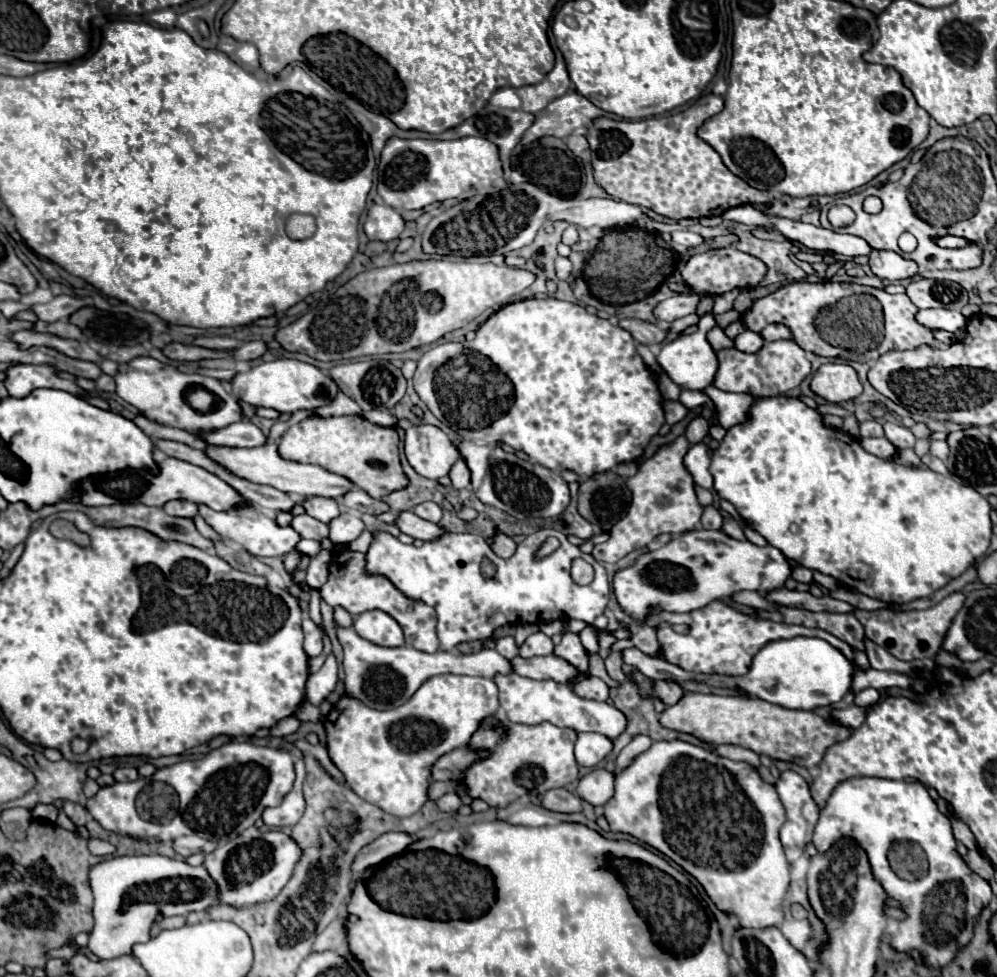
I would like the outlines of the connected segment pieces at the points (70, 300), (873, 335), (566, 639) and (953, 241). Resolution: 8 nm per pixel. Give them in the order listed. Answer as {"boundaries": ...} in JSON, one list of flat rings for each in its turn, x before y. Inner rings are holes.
{"boundaries":[[[56,296,52,302,48,304,36,304,32,306,32,310,36,312,38,320,44,320,44,322,58,322,58,320,66,320,70,318,76,310,80,310,84,306,84,300,82,298,76,298,76,296]],[[792,282,764,298,754,300,740,320,754,332,760,332,772,322,784,324,792,330,792,338,802,350,824,358,868,362,878,360,890,350,916,350,924,344,932,348,938,346,934,332,916,320,916,312,918,308,906,294,892,296,886,290,856,282]],[[566,632,566,634,562,636,562,642,554,648,554,654,566,658,570,664,574,664,574,666,580,670,580,676,576,678,576,682,586,676,586,670,588,670,588,652,586,652,584,646,580,644,578,634]],[[946,234,946,236,940,236,934,240,938,246,942,248,964,248,964,246,970,246,972,242,966,242,966,238,958,238,954,234]]]}

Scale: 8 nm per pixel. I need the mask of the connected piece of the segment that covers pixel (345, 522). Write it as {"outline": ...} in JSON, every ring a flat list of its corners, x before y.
{"outline":[[342,512,328,526,330,526,330,540,336,546,342,546,342,544,348,544,348,542,356,540,364,530,362,518,354,512]]}

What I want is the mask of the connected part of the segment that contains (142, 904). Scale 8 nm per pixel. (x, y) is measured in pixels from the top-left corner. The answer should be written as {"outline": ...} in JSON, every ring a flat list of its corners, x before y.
{"outline":[[114,856,98,862,90,870,90,888,94,894,94,930,88,948,96,956,132,956,136,942,150,938,150,926,164,910,188,914,216,904,218,886,204,866,190,866,166,856]]}

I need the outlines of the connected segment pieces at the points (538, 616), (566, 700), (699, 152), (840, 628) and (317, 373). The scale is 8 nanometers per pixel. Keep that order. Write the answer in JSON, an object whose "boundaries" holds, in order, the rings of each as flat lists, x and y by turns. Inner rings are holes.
{"boundaries":[[[544,528,526,536,518,544,516,554,508,560,498,558,490,544,476,534,444,532,422,546,406,546,386,532,374,532,374,540,366,552,366,572,390,578,402,594,426,602,436,610,438,640,444,652,450,652,460,642,474,640,480,640,484,648,494,648,496,628,504,624,528,624,528,616,534,618,530,622,548,622,562,616,592,624,604,614,610,596,610,582,604,566,594,560,592,554,584,554,578,546,570,544,566,536,554,528],[548,536,556,536,560,548,542,560,534,560,534,552],[484,558,496,564,496,574,490,580,484,580,480,574,480,562],[576,558,594,566,596,574,588,586,576,586,570,578,570,566]],[[518,674,510,676,494,676,494,682,498,684,500,690,500,708,504,708,506,716,510,722,518,724,540,724,540,722,552,722,556,726,566,726,574,728,576,732,598,732,608,738,618,738,626,730,626,716,620,712,614,704,608,702,594,702,594,700,584,700,578,698,570,686,558,684,554,680,532,680,532,678,522,678]],[[708,94,696,100,688,110,662,116,662,118,646,118,646,120,612,120,598,118,588,126,588,142,592,148,592,166,594,178,600,188,614,200,630,202,642,208,650,208,666,218,682,220,682,218,702,218,702,216,720,216,724,210,740,206,740,204,770,204,768,192,756,190,742,182,736,174,732,174,720,154,702,138,698,138,698,126,710,120,724,108,722,96]],[[776,606,776,610,784,616,786,624,800,624,806,628,822,628,840,640,848,642,854,650,866,650,866,634,862,624,854,614,832,614,832,612,810,612,792,606]],[[280,358,274,362,262,362,254,366,246,374,236,374,232,380,232,394,256,408,274,408,278,412,292,414,296,410,312,410,332,404,332,400,338,396,340,388,338,384,320,368,300,362,300,360,288,360]]]}

